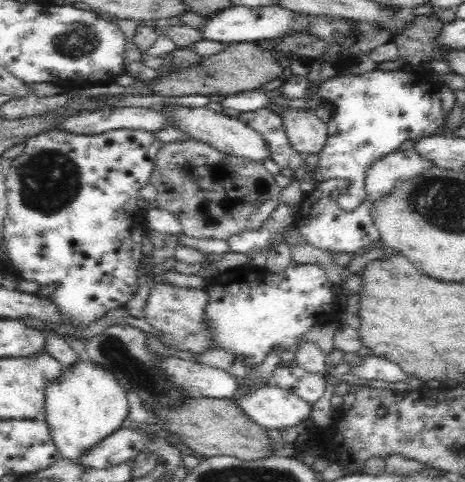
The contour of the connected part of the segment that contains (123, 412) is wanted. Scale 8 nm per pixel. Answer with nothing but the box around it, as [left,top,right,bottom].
[41,356,129,460]

